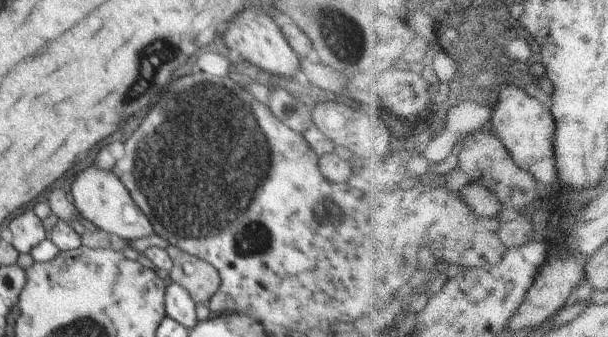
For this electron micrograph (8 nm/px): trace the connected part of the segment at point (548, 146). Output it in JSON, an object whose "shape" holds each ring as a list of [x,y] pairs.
{"shape":[[[507,87],[503,93],[503,105],[499,103],[499,109],[494,110],[492,123],[505,145],[513,153],[514,161],[532,173],[547,185],[558,187],[561,182],[559,169],[557,169],[557,153],[555,143],[558,139],[558,122],[551,109],[545,107],[539,99],[531,97],[527,91],[515,87]]]}

